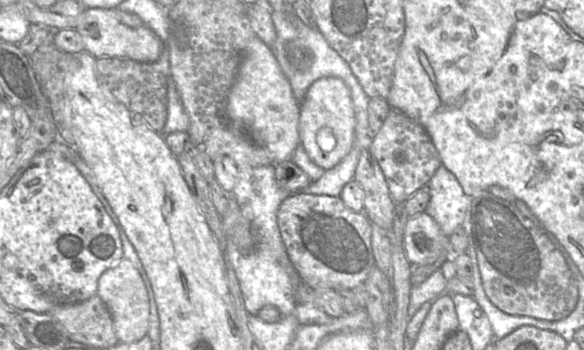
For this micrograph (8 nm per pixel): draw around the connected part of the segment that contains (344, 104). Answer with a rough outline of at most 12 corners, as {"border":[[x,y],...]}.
{"border":[[338,77],[300,103],[300,145],[331,169],[349,153],[356,117]]}

